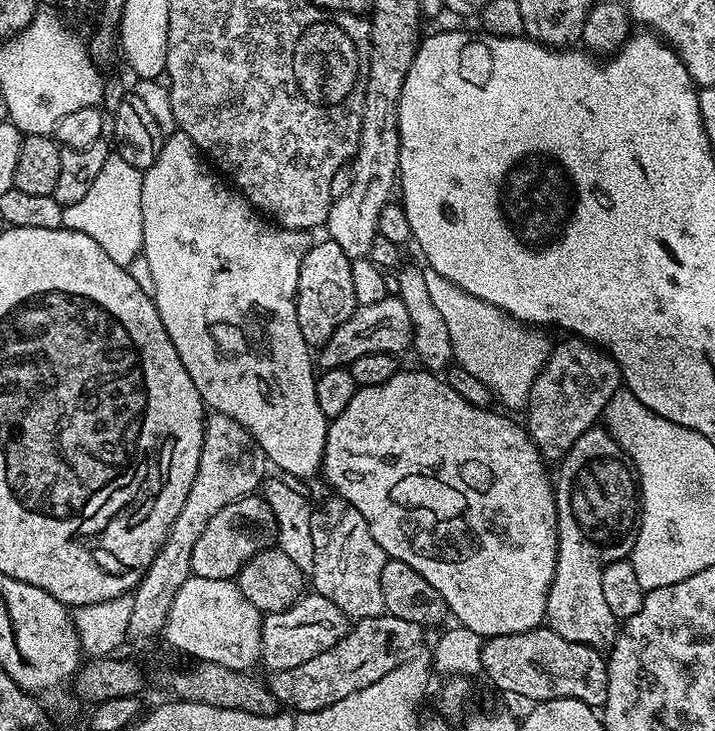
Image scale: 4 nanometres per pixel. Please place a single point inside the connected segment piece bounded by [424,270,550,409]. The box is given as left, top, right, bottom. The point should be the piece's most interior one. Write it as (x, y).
(505, 354)

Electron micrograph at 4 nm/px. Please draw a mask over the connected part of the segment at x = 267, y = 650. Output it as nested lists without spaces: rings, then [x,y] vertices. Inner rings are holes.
[[[305,594],[286,610],[267,613],[260,621],[260,659],[261,665],[268,667],[269,673],[278,670],[294,670],[302,662],[310,662],[314,654],[330,650],[348,633],[350,618],[334,602],[315,594]]]

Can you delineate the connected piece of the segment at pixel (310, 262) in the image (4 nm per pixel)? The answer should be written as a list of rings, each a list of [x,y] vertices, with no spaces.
[[[327,238],[321,240],[321,244],[320,241],[313,243],[306,258],[302,258],[296,287],[298,326],[309,346],[325,344],[330,334],[334,334],[334,330],[338,330],[338,326],[342,326],[358,306],[354,298],[354,282],[350,278],[352,261],[338,242]]]

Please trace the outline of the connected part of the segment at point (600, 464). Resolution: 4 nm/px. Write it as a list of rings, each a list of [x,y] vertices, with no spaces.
[[[594,426],[590,430],[586,430],[586,434],[582,434],[582,438],[578,438],[578,442],[574,442],[574,446],[570,446],[570,450],[565,454],[564,459],[559,461],[558,468],[560,468],[560,473],[554,476],[554,491],[556,493],[556,565],[554,566],[554,578],[550,582],[548,601],[546,602],[546,624],[547,627],[553,628],[558,634],[562,634],[562,638],[566,638],[566,642],[582,642],[582,646],[608,650],[611,649],[616,640],[618,621],[615,614],[611,612],[606,598],[602,595],[602,570],[605,564],[618,562],[632,555],[632,547],[638,538],[638,530],[640,529],[640,510],[642,507],[640,490],[642,485],[636,475],[636,469],[632,466],[632,460],[624,453],[622,446],[618,446],[618,442],[610,435],[608,429],[603,426]]]

